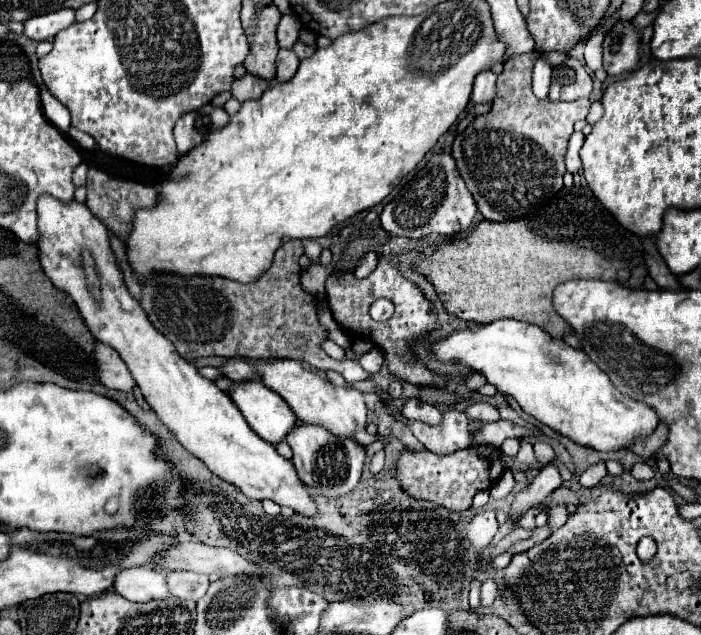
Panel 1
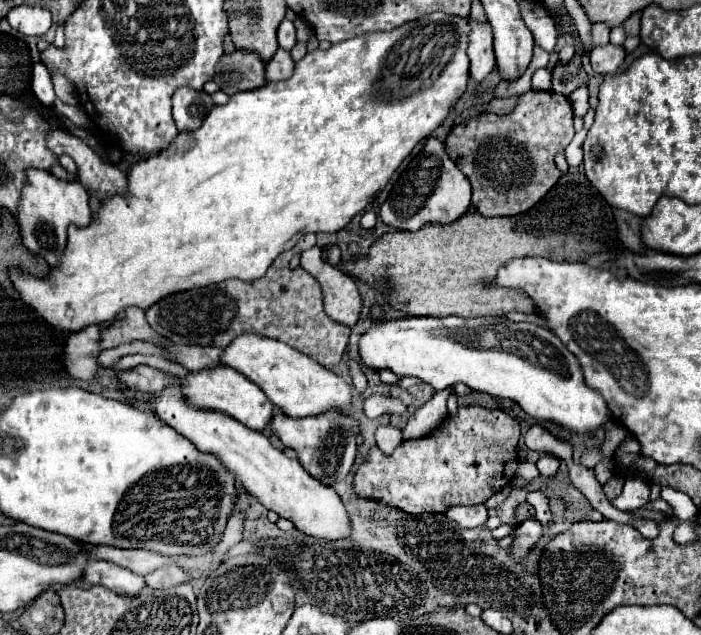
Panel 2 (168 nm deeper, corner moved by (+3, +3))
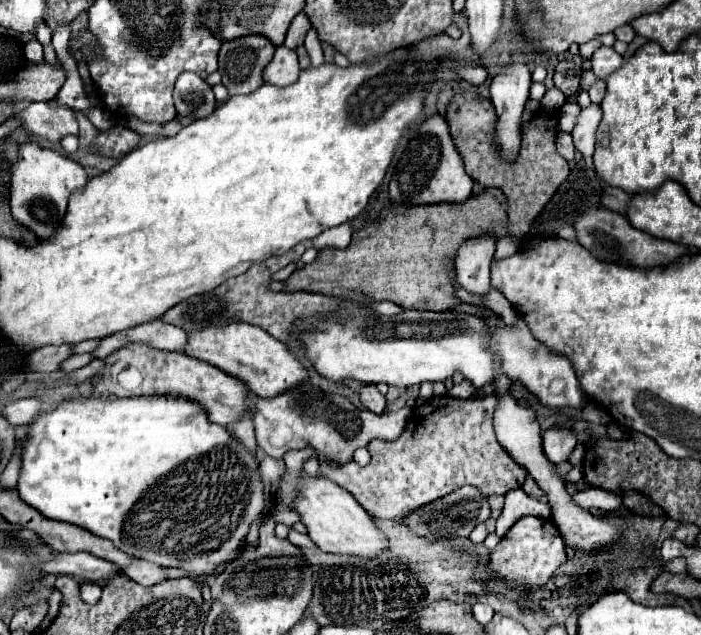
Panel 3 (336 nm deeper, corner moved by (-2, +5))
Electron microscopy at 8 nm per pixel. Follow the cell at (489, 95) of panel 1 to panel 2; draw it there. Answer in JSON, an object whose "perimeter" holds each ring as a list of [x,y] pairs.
{"perimeter":[[[470,19],[470,27],[472,27],[468,35],[470,77],[480,83],[496,67],[494,49],[492,49],[492,27],[488,21],[480,23],[476,19]]]}

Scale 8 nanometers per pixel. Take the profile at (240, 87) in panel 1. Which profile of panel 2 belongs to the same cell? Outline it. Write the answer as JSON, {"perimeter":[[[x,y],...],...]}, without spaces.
{"perimeter":[[[234,49],[232,53],[224,53],[216,63],[214,81],[226,95],[258,89],[266,83],[264,61],[254,51]]]}

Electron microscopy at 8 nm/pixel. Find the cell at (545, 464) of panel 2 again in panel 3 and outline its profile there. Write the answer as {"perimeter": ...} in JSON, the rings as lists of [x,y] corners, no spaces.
{"perimeter":[[[551,427],[543,433],[543,453],[553,465],[559,465],[569,459],[577,443],[577,437],[573,431]]]}

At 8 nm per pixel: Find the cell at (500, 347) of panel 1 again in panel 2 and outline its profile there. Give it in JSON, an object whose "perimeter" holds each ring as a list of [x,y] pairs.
{"perimeter":[[[404,317],[374,323],[358,341],[360,363],[372,371],[388,369],[398,377],[420,377],[430,383],[434,391],[442,391],[454,383],[464,383],[472,391],[488,393],[502,399],[516,401],[528,415],[540,421],[554,421],[570,431],[590,435],[602,427],[608,417],[608,405],[602,395],[584,383],[582,369],[576,357],[562,345],[562,341],[546,327],[534,323],[514,323],[500,317],[474,317],[464,319],[448,317]]]}

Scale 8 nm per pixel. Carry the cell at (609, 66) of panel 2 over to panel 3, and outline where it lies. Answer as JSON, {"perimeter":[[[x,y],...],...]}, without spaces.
{"perimeter":[[[599,47],[591,57],[593,73],[599,79],[607,79],[607,75],[617,71],[621,65],[623,65],[623,57],[613,47]]]}

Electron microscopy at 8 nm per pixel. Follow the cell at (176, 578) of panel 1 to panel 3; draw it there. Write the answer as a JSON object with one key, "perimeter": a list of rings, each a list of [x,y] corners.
{"perimeter":[[[137,561],[133,563],[133,567],[125,567],[123,569],[127,573],[129,579],[141,583],[141,585],[155,585],[167,579],[167,567],[161,567],[157,563],[149,563],[149,561]]]}

